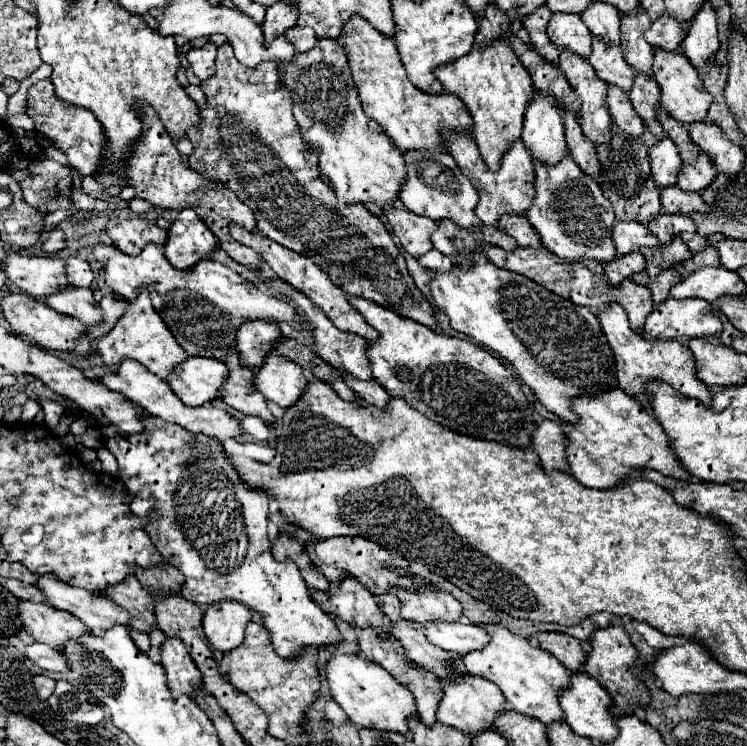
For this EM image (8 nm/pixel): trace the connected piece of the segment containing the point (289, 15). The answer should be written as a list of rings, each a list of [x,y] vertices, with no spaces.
[[[279,1],[279,3],[271,5],[267,9],[265,23],[261,25],[263,27],[263,33],[265,33],[265,43],[269,45],[275,37],[283,35],[289,27],[295,27],[295,23],[297,23],[295,7],[285,5],[285,1]]]

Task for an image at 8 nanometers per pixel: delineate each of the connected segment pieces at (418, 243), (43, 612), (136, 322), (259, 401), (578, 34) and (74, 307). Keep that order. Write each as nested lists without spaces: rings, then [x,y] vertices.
[[[405,207],[387,209],[385,217],[387,217],[395,237],[399,239],[401,247],[407,253],[411,253],[413,257],[421,257],[433,249],[431,235],[437,229],[435,221],[431,221],[427,217],[419,217]]]
[[[21,601],[19,611],[25,631],[35,637],[35,641],[57,649],[65,649],[71,641],[77,641],[89,633],[89,629],[77,617],[47,603]]]
[[[147,291],[139,293],[137,301],[129,305],[129,311],[119,319],[115,329],[97,341],[97,353],[101,355],[103,363],[111,371],[115,367],[119,367],[119,363],[123,359],[133,359],[133,361],[139,361],[141,365],[145,365],[153,375],[157,375],[161,379],[167,379],[173,373],[173,369],[187,359],[187,353],[183,353],[183,349],[179,349],[179,343],[171,337],[171,331],[165,329],[159,313],[155,313]]]
[[[231,349],[231,357],[227,357],[225,363],[229,367],[229,379],[227,379],[227,385],[223,387],[221,399],[229,407],[241,411],[243,415],[255,415],[263,419],[267,425],[273,425],[275,417],[267,407],[267,399],[253,385],[253,379],[255,379],[253,369],[247,369],[239,363],[235,349]]]
[[[555,13],[547,25],[549,39],[557,45],[563,47],[583,59],[591,55],[591,41],[593,35],[581,21],[581,17],[567,15],[567,13]]]
[[[71,287],[71,289],[65,289],[63,293],[55,293],[55,295],[47,297],[45,303],[63,315],[77,317],[85,325],[95,327],[95,325],[103,323],[103,313],[101,313],[99,305],[95,303],[91,289]]]

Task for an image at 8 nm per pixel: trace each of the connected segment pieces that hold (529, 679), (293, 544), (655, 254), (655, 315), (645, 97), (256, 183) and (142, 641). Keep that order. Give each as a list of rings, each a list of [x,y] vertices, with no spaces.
[[[481,625],[481,627],[485,627],[489,631],[491,645],[487,645],[487,649],[483,649],[483,651],[467,653],[463,657],[467,671],[471,675],[477,675],[477,677],[483,677],[483,679],[495,683],[503,691],[503,695],[513,711],[517,711],[525,717],[533,717],[545,725],[563,721],[565,717],[563,717],[563,709],[559,705],[559,691],[563,691],[571,685],[567,669],[553,655],[531,645],[527,639],[509,633],[501,625]]]
[[[279,535],[279,537],[275,539],[273,557],[275,557],[277,561],[293,559],[299,569],[309,569],[309,567],[313,567],[309,555],[305,553],[305,549],[303,549],[295,539],[289,539],[289,537],[285,537],[285,535]]]
[[[675,237],[675,241],[669,245],[659,245],[659,249],[641,249],[641,253],[647,261],[649,277],[657,277],[661,271],[665,271],[677,263],[683,263],[691,257],[691,251],[679,237]]]
[[[667,299],[657,305],[645,321],[645,333],[651,339],[695,339],[715,337],[723,331],[723,323],[711,311],[711,303],[691,299]]]
[[[645,75],[635,77],[635,85],[629,93],[629,99],[639,113],[639,117],[647,123],[653,125],[657,123],[657,109],[659,109],[659,85],[655,79],[647,79]]]
[[[225,43],[217,51],[215,75],[203,81],[201,89],[207,95],[207,107],[201,111],[199,125],[189,129],[189,141],[195,147],[187,161],[189,167],[195,169],[201,177],[231,189],[245,205],[251,207],[257,219],[257,227],[261,233],[265,233],[265,237],[315,259],[321,269],[331,273],[335,283],[355,289],[347,291],[349,295],[363,297],[395,311],[401,317],[413,319],[421,325],[427,325],[429,329],[439,331],[435,309],[413,283],[405,259],[401,257],[401,251],[397,249],[383,221],[363,209],[363,205],[341,209],[335,201],[335,193],[331,193],[331,187],[321,181],[315,151],[307,149],[303,143],[299,125],[291,113],[291,93],[281,85],[277,63],[264,62],[255,68],[245,67],[235,59],[231,45]]]
[[[131,629],[129,635],[133,637],[133,643],[137,645],[137,649],[139,649],[141,653],[147,653],[147,651],[149,651],[149,635],[139,633],[139,631],[135,631],[135,629]]]

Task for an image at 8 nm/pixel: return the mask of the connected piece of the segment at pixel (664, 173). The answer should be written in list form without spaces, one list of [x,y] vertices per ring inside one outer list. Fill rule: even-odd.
[[[669,137],[661,139],[649,153],[649,163],[651,163],[651,179],[659,189],[677,185],[677,175],[683,167],[683,161],[679,157],[677,147]]]

